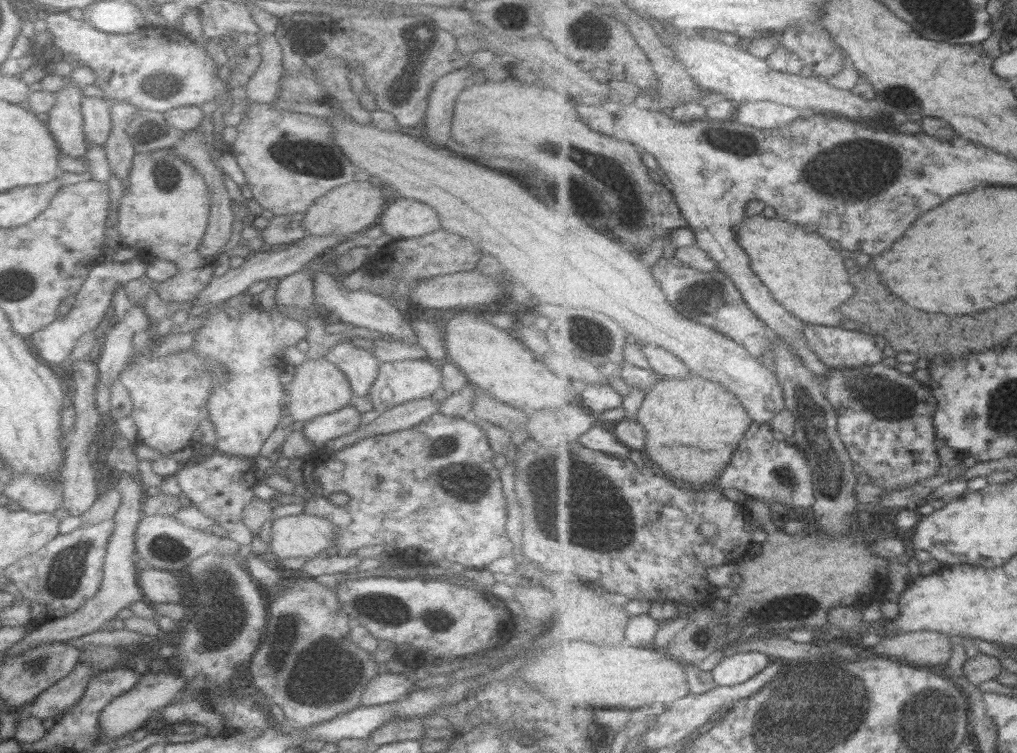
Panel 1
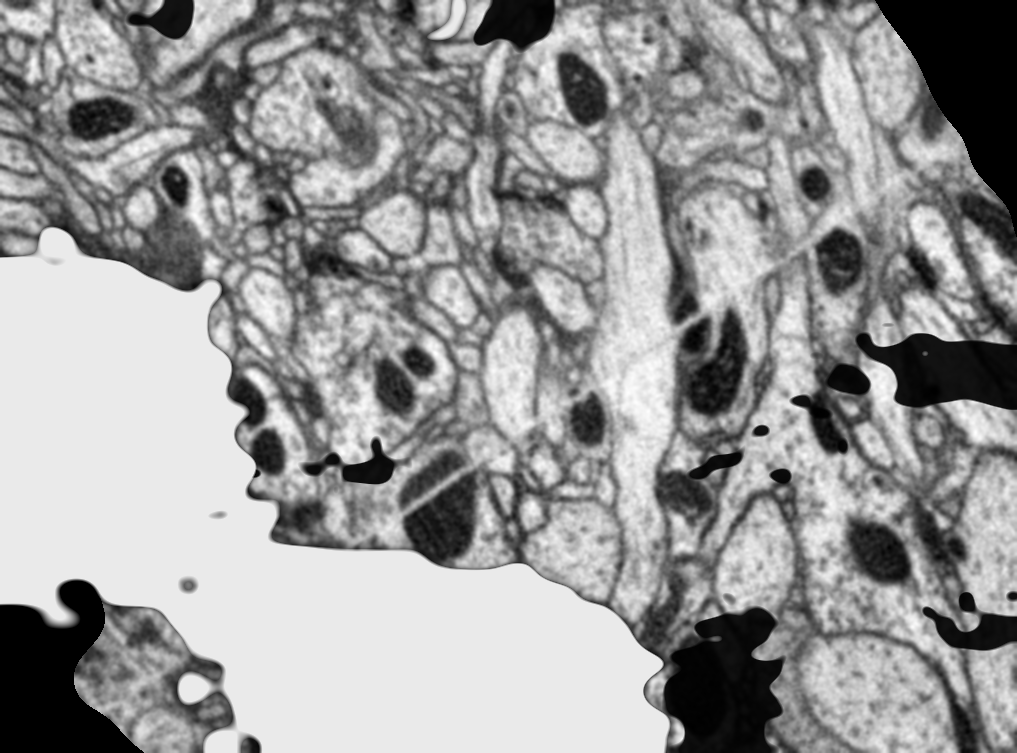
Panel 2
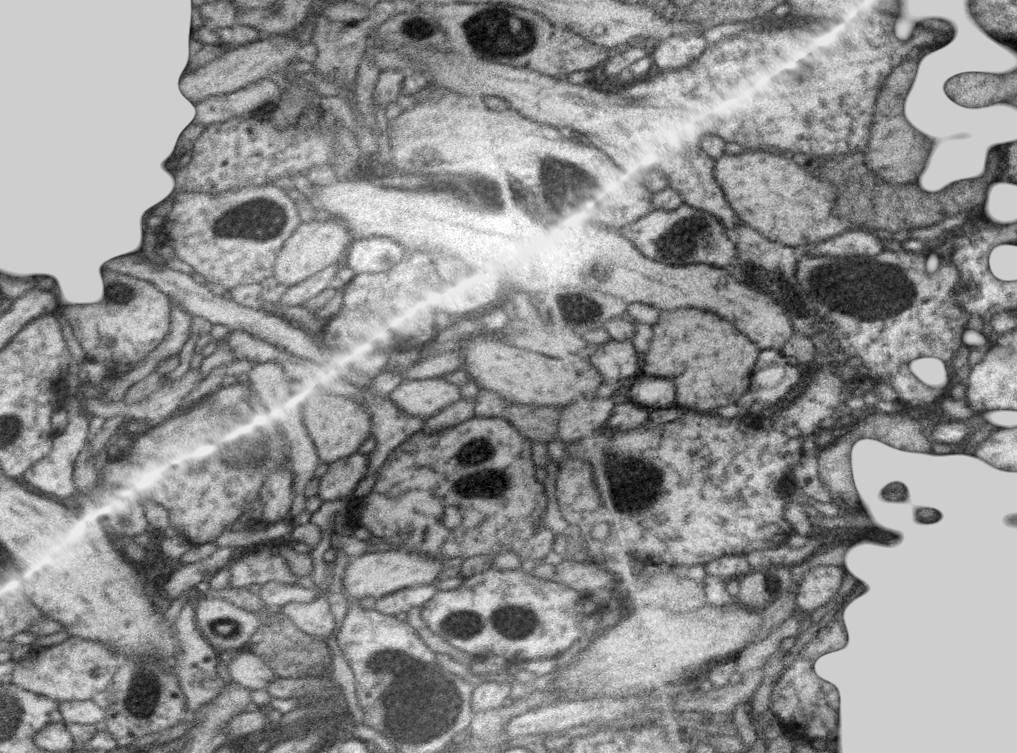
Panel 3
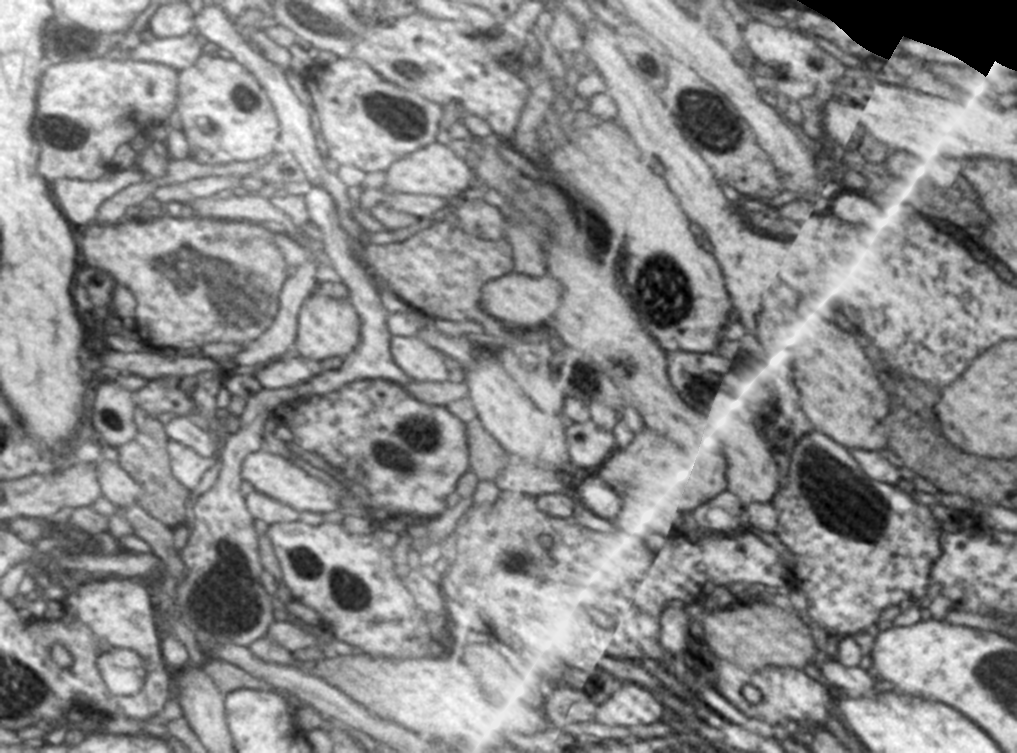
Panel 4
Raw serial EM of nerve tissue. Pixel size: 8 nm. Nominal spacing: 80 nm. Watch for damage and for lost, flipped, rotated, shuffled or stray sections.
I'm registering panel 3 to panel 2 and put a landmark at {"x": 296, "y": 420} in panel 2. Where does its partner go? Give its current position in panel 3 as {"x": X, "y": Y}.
{"x": 492, "y": 588}

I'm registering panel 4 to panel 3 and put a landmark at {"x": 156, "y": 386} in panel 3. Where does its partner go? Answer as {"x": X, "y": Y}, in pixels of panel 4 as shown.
{"x": 218, "y": 190}

